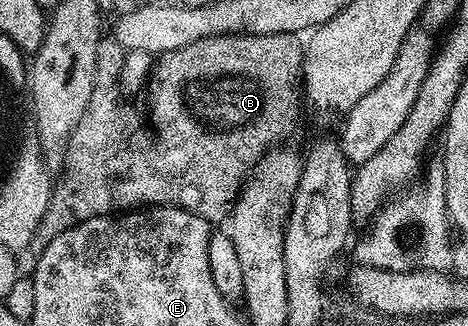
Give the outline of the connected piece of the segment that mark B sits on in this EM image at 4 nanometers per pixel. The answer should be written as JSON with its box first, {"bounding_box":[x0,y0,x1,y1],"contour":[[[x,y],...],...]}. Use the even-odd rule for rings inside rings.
{"bounding_box":[16,35,303,277],"contour":[[[218,35],[158,56],[149,76],[155,143],[131,147],[131,119],[119,100],[119,70],[123,68],[125,52],[114,37],[100,39],[89,105],[67,138],[61,174],[51,188],[49,205],[45,217],[41,217],[35,239],[31,246],[16,254],[20,276],[27,277],[34,272],[37,253],[43,250],[44,243],[98,215],[126,213],[144,205],[178,205],[208,221],[226,220],[259,158],[272,150],[278,139],[285,138],[299,119],[303,47],[297,40],[295,35]]]}

